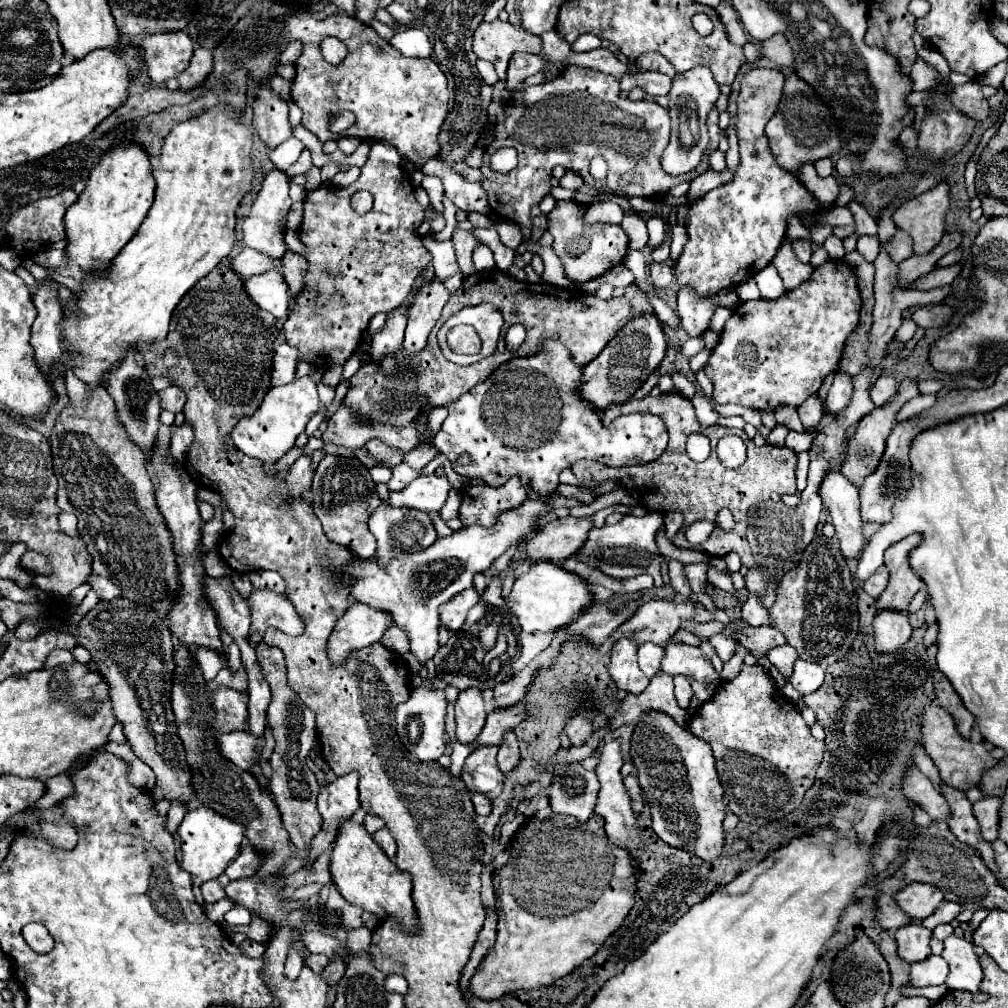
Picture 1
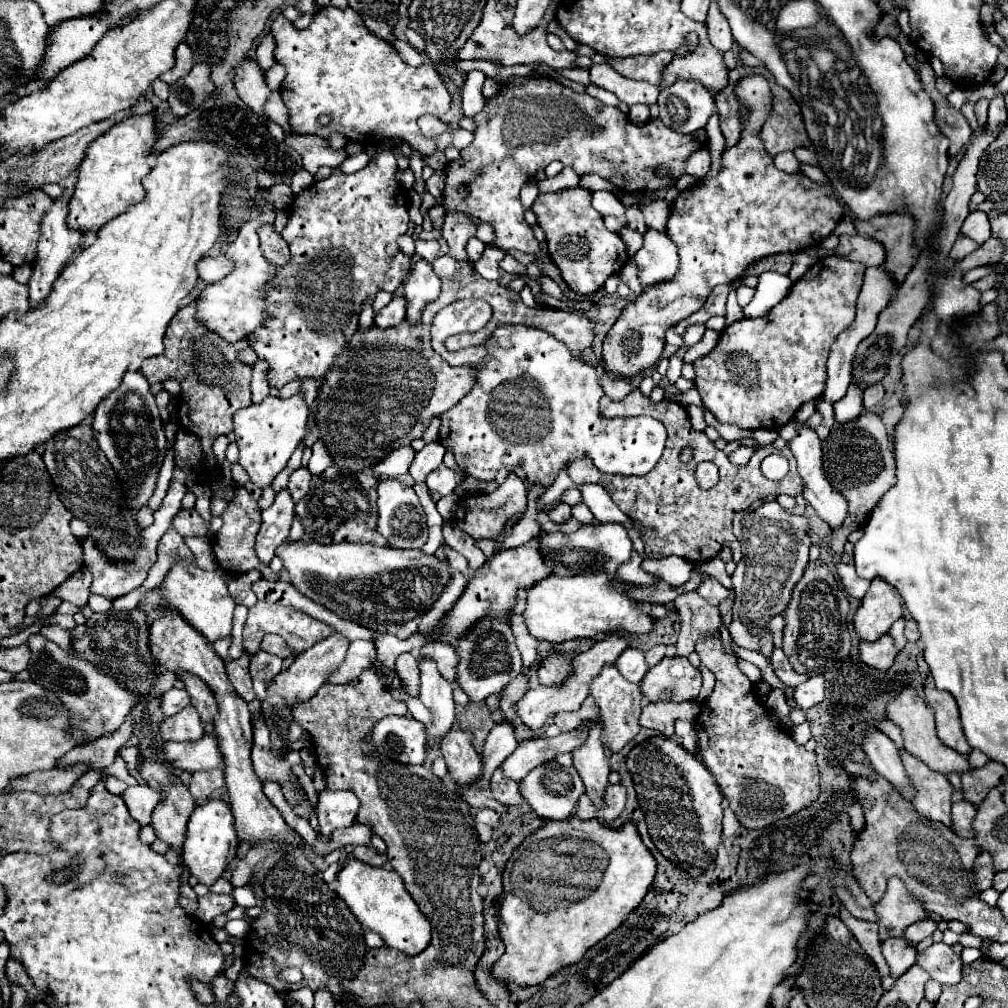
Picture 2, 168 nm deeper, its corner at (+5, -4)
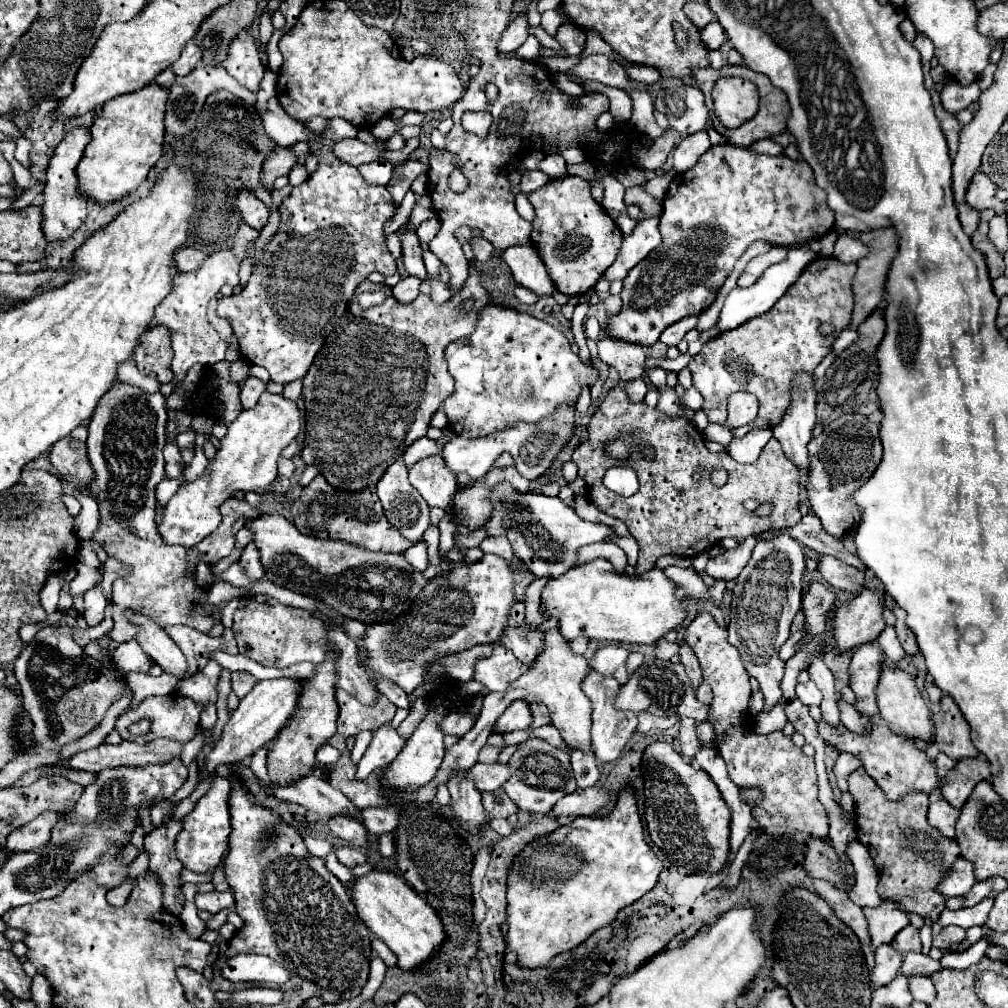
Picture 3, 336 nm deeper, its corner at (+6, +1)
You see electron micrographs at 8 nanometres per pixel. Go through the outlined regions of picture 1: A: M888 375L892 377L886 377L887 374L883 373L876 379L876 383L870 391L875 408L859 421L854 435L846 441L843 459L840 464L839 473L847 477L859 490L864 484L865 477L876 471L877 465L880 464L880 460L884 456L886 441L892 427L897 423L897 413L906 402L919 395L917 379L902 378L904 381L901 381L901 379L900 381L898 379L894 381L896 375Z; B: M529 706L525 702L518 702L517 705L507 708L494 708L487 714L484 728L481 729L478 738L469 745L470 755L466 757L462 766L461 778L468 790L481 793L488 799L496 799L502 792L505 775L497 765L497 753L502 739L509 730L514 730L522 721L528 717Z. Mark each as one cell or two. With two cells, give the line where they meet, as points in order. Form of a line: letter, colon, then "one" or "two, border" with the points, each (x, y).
A: two, border (899, 381), (897, 390), (887, 402), (875, 407)
B: two, border (498, 746), (495, 744), (483, 745), (471, 750)

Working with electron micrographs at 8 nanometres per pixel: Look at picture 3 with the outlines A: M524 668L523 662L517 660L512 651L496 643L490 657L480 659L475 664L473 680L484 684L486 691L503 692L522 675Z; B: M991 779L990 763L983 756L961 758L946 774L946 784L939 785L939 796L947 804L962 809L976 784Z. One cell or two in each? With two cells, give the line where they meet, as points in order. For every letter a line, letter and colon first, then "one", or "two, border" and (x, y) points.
A: one
B: one

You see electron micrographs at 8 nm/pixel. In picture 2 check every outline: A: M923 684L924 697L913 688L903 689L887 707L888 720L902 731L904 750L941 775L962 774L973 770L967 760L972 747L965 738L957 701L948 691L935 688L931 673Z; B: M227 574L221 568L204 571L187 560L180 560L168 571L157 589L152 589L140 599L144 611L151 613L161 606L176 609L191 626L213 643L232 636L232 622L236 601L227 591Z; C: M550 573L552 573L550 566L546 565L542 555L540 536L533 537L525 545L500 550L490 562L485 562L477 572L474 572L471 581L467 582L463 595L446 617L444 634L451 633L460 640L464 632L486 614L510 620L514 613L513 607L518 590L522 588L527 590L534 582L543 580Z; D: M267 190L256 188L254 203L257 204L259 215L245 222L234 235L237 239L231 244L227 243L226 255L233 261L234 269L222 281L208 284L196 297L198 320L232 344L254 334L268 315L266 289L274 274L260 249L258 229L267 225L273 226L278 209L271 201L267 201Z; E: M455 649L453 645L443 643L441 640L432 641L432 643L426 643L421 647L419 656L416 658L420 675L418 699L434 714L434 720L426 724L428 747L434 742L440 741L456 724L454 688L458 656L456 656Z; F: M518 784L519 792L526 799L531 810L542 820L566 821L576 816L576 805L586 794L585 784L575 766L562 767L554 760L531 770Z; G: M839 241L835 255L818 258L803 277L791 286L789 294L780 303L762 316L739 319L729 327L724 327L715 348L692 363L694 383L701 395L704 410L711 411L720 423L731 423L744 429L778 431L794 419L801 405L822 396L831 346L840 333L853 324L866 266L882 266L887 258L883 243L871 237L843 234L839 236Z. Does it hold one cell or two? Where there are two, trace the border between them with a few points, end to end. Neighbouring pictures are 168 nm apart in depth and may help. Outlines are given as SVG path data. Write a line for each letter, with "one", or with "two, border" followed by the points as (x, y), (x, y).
A: two, border (923, 697), (933, 709), (935, 730), (938, 737), (947, 745), (967, 755)
B: one
C: one
D: one
E: two, border (419, 655), (429, 656), (436, 663), (436, 668), (454, 684)
F: one
G: two, border (835, 254), (851, 260), (866, 265)

